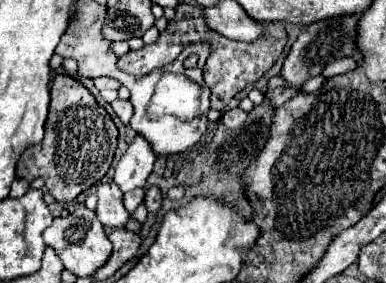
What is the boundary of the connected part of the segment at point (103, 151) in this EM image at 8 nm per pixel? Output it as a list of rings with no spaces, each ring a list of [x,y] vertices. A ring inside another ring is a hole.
[[[56,75],[52,81],[52,103],[44,141],[22,153],[16,177],[26,181],[42,177],[46,189],[56,201],[72,201],[106,175],[114,159],[116,137],[118,129],[112,117],[96,103],[92,93],[74,77]]]

